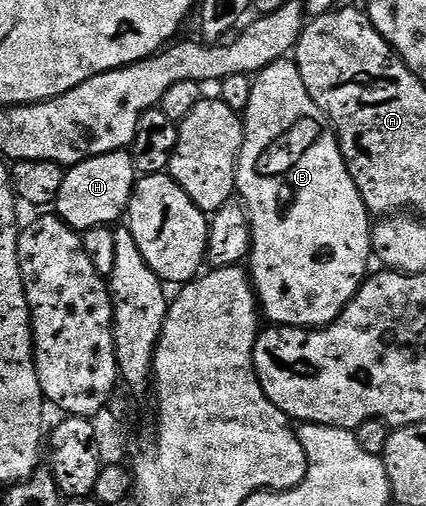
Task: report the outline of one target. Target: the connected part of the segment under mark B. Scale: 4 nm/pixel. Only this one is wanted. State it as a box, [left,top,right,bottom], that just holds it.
[236,58,373,328]

